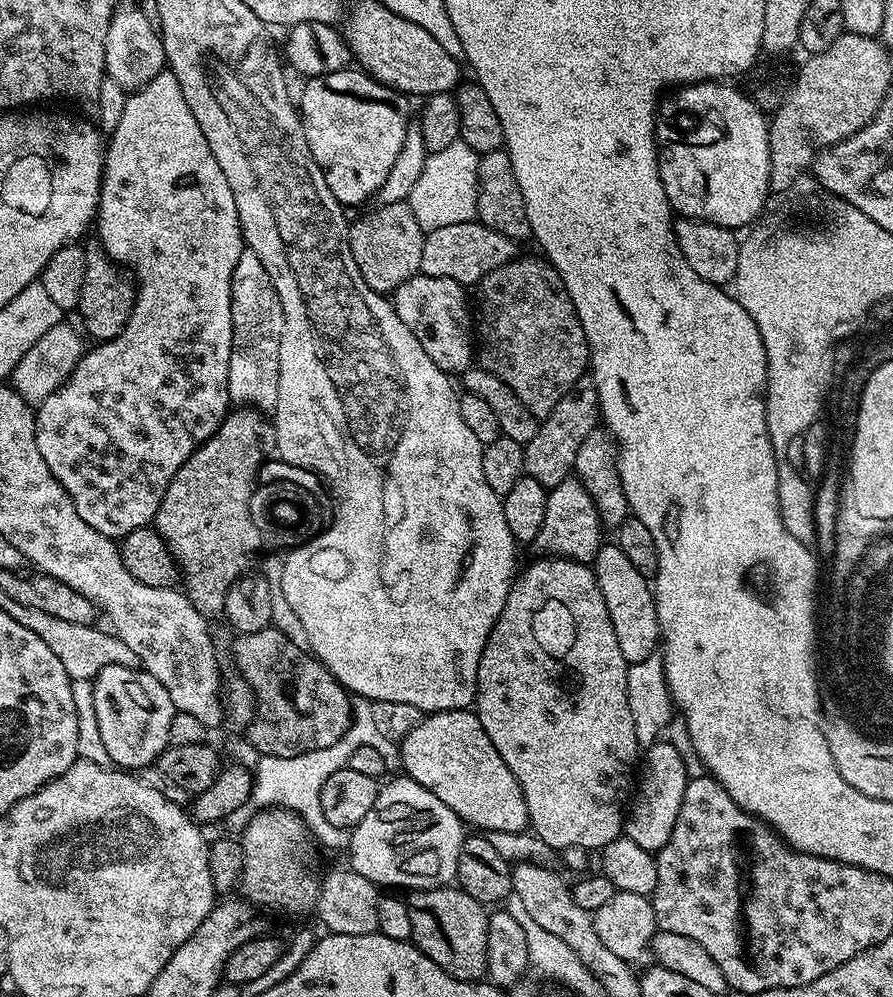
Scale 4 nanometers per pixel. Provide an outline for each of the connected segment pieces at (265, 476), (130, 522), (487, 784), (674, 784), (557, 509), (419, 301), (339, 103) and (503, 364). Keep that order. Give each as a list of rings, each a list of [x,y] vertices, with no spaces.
[[[265,462],[260,465],[260,474],[255,490],[250,498],[250,518],[258,526],[258,534],[265,545],[291,550],[310,542],[320,535],[330,523],[330,504],[326,499],[326,488],[315,472],[305,468],[295,468],[293,464],[283,462]]]
[[[165,70],[158,73],[146,82],[146,86],[135,89],[129,95],[126,110],[122,110],[122,119],[106,144],[104,177],[100,180],[100,204],[96,207],[94,228],[100,231],[98,239],[106,254],[134,277],[136,298],[132,302],[132,313],[128,315],[124,329],[114,339],[92,346],[96,348],[89,347],[68,380],[38,405],[35,409],[36,441],[42,459],[46,461],[46,466],[50,466],[50,474],[54,474],[66,494],[70,494],[85,522],[102,534],[122,538],[130,534],[130,530],[149,527],[155,521],[162,494],[166,494],[166,486],[170,486],[170,478],[178,474],[192,452],[199,450],[216,433],[230,411],[227,374],[230,372],[232,342],[231,288],[235,266],[246,252],[246,245],[230,182],[226,182],[226,174],[222,174],[218,158],[214,158],[210,151],[206,134],[202,134],[202,126],[198,126],[198,118],[190,114],[190,106],[186,106],[186,98],[182,98],[182,86],[178,86],[178,78],[174,78],[172,72]]]
[[[455,708],[449,712],[433,712],[425,715],[406,734],[406,738],[398,741],[400,748],[400,764],[403,775],[409,776],[418,786],[426,786],[434,798],[446,802],[454,814],[464,821],[465,825],[474,827],[481,833],[488,831],[522,832],[529,827],[526,800],[522,798],[522,788],[518,786],[518,778],[510,774],[510,766],[502,762],[502,754],[494,750],[494,742],[482,730],[482,722],[475,711],[468,708]]]
[[[669,742],[649,744],[645,752],[648,753],[645,756],[643,753],[642,756],[642,767],[634,784],[634,795],[626,808],[622,832],[635,845],[655,854],[666,844],[674,830],[674,822],[686,794],[690,771],[684,765],[685,753]]]
[[[569,478],[548,489],[546,515],[542,518],[542,530],[538,530],[534,541],[539,555],[544,558],[573,560],[579,564],[595,565],[596,555],[602,543],[600,515],[582,482]]]
[[[417,274],[410,277],[394,293],[394,307],[398,318],[410,326],[410,334],[422,342],[422,350],[430,354],[443,372],[462,374],[474,364],[474,320],[468,317],[470,300],[464,297],[465,285],[450,278],[434,278]]]
[[[356,66],[309,79],[306,91],[302,94],[302,102],[298,105],[300,123],[304,126],[310,154],[314,162],[318,162],[326,178],[326,186],[330,186],[330,194],[334,194],[338,203],[345,206],[362,204],[379,193],[386,174],[390,174],[390,169],[398,158],[398,150],[402,150],[402,142],[406,142],[410,127],[408,104],[409,97],[403,92],[387,88],[385,84]]]
[[[520,254],[517,255],[516,259],[498,266],[498,270],[490,270],[490,274],[483,276],[479,284],[475,285],[476,300],[474,296],[474,308],[475,311],[476,308],[480,311],[480,320],[478,316],[479,367],[490,370],[490,374],[494,374],[502,382],[506,382],[506,386],[510,386],[514,390],[514,394],[522,402],[522,406],[526,406],[526,410],[530,410],[538,418],[543,418],[550,414],[550,410],[554,410],[554,406],[560,401],[562,394],[566,394],[566,390],[570,390],[570,386],[574,386],[574,382],[578,382],[578,378],[582,378],[589,371],[589,366],[586,334],[582,330],[582,322],[578,322],[578,314],[574,310],[574,302],[570,302],[570,294],[562,282],[558,270],[554,270],[547,260],[539,255],[536,256]]]

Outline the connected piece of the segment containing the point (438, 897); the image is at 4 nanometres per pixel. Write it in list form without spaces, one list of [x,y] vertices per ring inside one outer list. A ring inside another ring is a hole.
[[[459,886],[422,888],[407,897],[410,908],[411,943],[420,949],[446,974],[459,980],[479,981],[487,973],[486,934],[488,917],[485,905],[480,904]]]

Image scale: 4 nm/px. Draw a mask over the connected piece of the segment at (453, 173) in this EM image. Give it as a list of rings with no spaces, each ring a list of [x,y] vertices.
[[[462,139],[450,142],[450,146],[437,152],[429,152],[422,174],[418,174],[418,182],[414,182],[414,190],[410,190],[406,201],[425,233],[438,230],[438,226],[458,226],[458,222],[477,219],[479,161],[477,152]]]

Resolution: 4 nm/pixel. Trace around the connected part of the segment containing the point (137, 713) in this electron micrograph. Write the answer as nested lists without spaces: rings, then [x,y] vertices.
[[[106,666],[92,680],[92,689],[98,734],[102,734],[102,743],[112,764],[120,770],[144,770],[155,765],[169,746],[170,718],[176,713],[170,694],[166,694],[166,686],[139,667]]]

